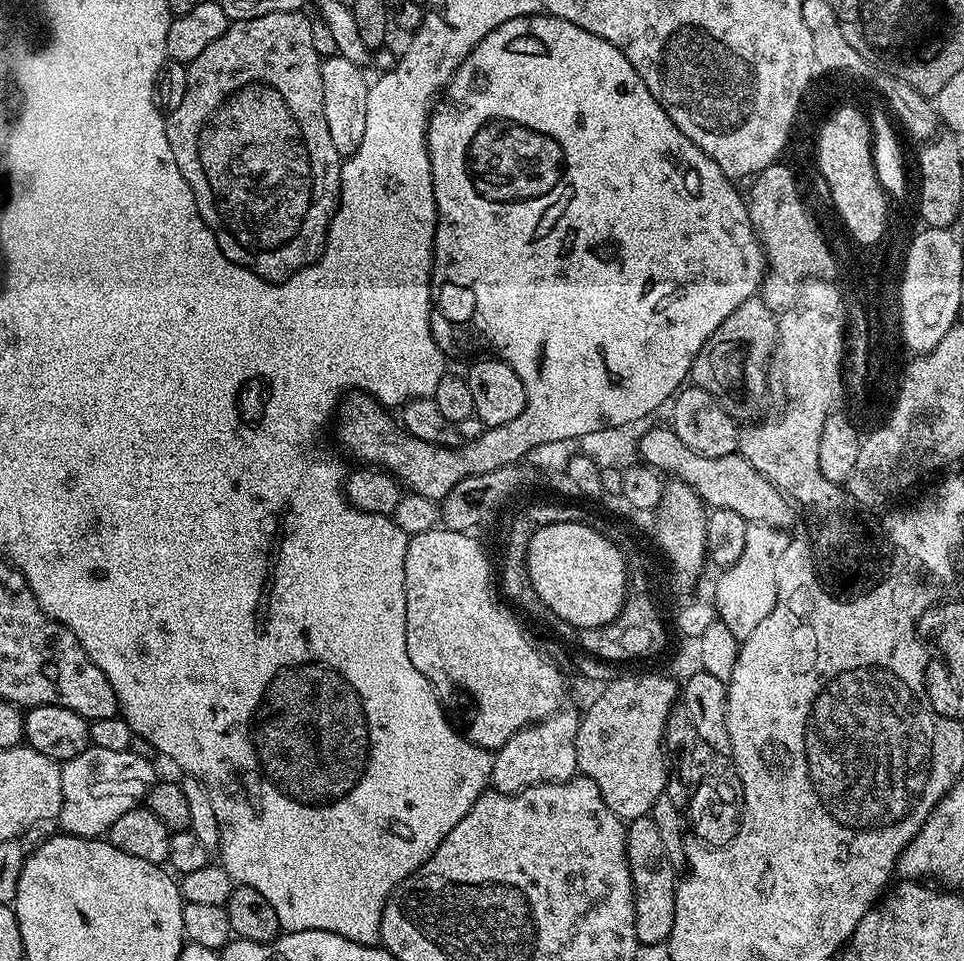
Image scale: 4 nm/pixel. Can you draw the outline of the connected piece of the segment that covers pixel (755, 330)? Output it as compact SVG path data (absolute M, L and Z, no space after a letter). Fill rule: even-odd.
M759 295L751 296L746 302L742 302L742 306L738 306L738 310L734 310L734 314L730 314L730 318L726 318L726 322L722 322L722 326L718 326L714 334L707 339L705 346L702 346L702 350L695 356L689 372L691 383L716 398L738 422L755 421L765 411L764 403L767 405L770 400L768 365L772 349L776 347L777 331L777 313L772 312L770 306L766 306L766 302Z

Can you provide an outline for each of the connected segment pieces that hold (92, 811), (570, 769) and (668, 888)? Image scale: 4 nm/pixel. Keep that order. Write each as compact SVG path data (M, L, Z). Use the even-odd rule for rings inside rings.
M89 747L78 758L63 761L60 769L62 778L62 802L58 824L69 836L103 837L126 814L126 810L137 807L145 794L157 783L158 775L152 764L136 750L102 750Z
M561 707L560 711L550 714L546 719L518 729L495 749L491 783L495 791L511 794L535 784L557 784L571 780L577 775L576 739L581 713L568 707Z
M651 815L627 821L626 858L634 894L634 934L637 945L663 944L670 938L670 930L674 930L678 869L670 862L658 826Z

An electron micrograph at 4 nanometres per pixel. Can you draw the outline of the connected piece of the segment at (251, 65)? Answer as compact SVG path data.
M303 11L275 12L262 14L249 20L233 20L222 38L214 38L198 58L187 65L188 81L182 104L167 113L164 125L166 138L170 142L170 150L174 150L174 162L178 162L178 170L182 170L182 178L190 186L196 199L198 214L210 226L222 254L230 258L238 266L248 268L255 276L264 280L283 282L298 270L316 263L324 252L324 244L328 240L328 227L332 225L332 215L340 202L340 170L342 158L338 150L334 150L334 141L330 138L330 130L326 127L326 110L322 102L322 58L318 50L314 50L314 38L310 35L312 20L304 17Z

